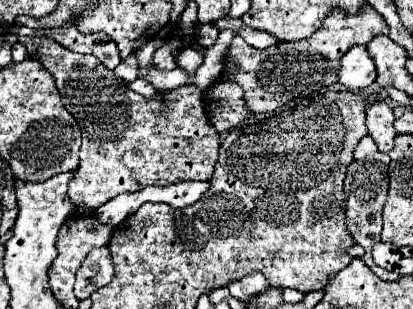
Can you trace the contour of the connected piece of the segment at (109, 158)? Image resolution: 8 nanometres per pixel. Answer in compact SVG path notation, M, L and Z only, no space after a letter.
M21 36L19 42L27 48L29 58L41 62L55 78L57 90L61 94L63 106L75 116L83 132L81 162L75 178L69 182L67 196L77 208L97 210L111 198L123 192L137 192L145 186L169 186L185 180L211 180L215 162L219 156L219 134L207 122L203 110L203 96L195 84L185 84L175 90L157 92L153 98L143 98L133 92L113 70L105 68L97 58L65 50L51 38L27 38Z

